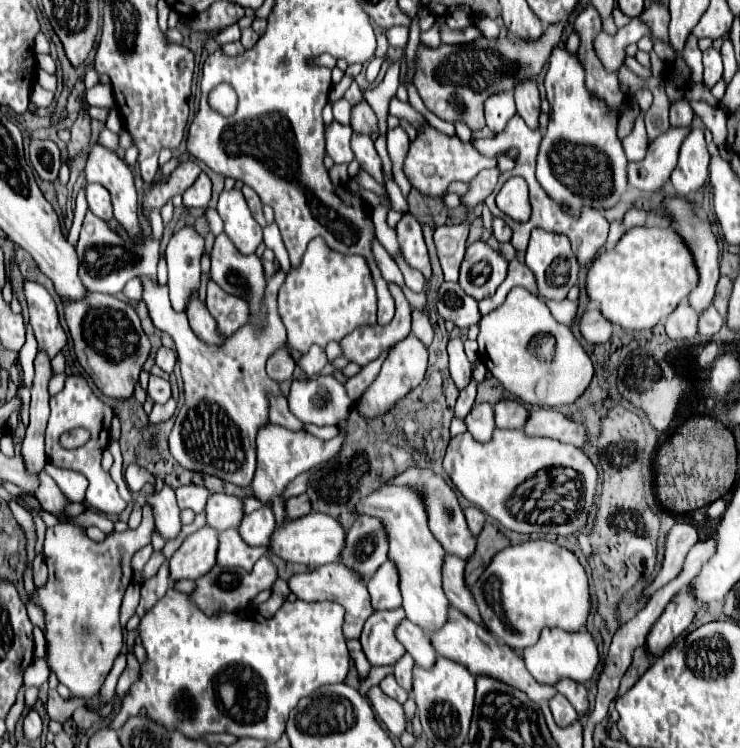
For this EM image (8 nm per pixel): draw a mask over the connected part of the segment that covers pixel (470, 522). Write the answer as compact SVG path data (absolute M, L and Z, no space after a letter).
M467 507L467 509L465 509L465 519L467 519L467 527L469 527L469 531L471 531L473 535L481 533L483 523L485 523L485 515L483 515L479 509Z

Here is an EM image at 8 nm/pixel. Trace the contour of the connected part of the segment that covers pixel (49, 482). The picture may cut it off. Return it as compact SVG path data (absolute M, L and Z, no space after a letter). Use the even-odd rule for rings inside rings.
M45 471L39 473L39 487L35 491L35 497L39 499L39 503L41 503L43 509L47 509L49 513L53 513L61 521L65 521L65 517L61 515L61 509L67 505L67 499L59 491L57 483Z

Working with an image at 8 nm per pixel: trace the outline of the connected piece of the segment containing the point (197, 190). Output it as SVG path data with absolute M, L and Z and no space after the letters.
M201 173L197 181L183 193L183 205L205 209L209 199L211 199L211 179L205 173Z

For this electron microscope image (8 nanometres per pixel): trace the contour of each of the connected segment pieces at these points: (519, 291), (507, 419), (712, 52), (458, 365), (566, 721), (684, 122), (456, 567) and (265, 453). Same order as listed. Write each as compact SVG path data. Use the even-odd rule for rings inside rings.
M515 287L509 291L505 305L497 307L495 311L491 311L489 315L483 315L479 321L479 359L485 363L485 367L491 371L493 377L497 377L501 381L501 385L513 393L515 397L519 397L521 401L529 403L529 405L537 405L537 407L559 407L559 405L569 405L573 403L591 383L593 377L593 363L589 359L589 355L583 351L583 347L579 345L579 341L573 337L573 333L569 331L569 327L557 323L549 311L549 307L535 295L531 295L527 289L523 287ZM535 335L551 335L555 337L555 353L551 361L539 359L537 355L533 355L529 351L529 343Z
M513 399L497 401L493 405L493 411L497 429L521 429L521 425L525 425L525 417L529 417L527 409Z
M701 39L699 47L703 51L703 67L705 67L705 85L713 87L723 75L723 63L717 49L711 47L711 39Z
M461 337L449 339L447 353L449 353L449 371L451 371L451 377L453 377L455 385L459 389L463 389L469 383L469 379L471 379L471 363L469 363L465 351L463 351L463 339Z
M559 693L549 701L549 707L551 707L551 713L557 721L557 725L561 727L567 727L571 725L573 721L577 721L577 711L569 705L569 701L565 701L565 697L561 697Z
M685 99L671 103L671 111L669 111L671 127L687 127L691 125L691 119L693 119L693 109Z
M445 553L443 571L441 571L443 573L443 591L453 607L461 609L461 613L465 613L467 617L473 617L473 621L479 621L479 625L481 625L477 605L473 605L473 595L465 587L463 571L465 571L465 561L457 555Z
M267 423L257 433L257 471L253 479L253 495L261 497L261 501L273 501L273 513L277 517L277 523L283 523L285 501L277 501L277 497L281 497L287 483L293 481L297 475L309 471L311 467L329 461L341 449L341 445L343 445L343 433L329 441L323 441L307 431L291 431L281 425Z

